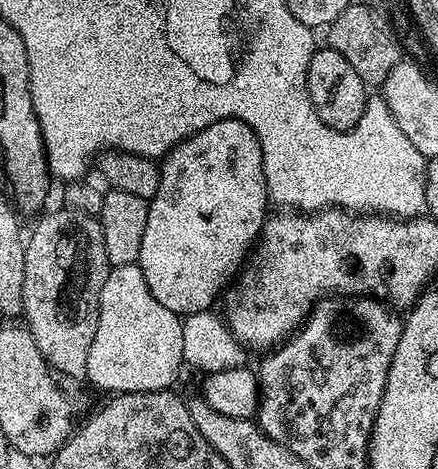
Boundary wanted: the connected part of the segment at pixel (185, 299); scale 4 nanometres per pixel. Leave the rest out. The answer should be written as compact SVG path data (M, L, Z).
M220 120L195 135L188 136L186 140L180 140L178 144L160 161L161 177L159 178L159 190L155 190L153 199L149 201L147 210L147 227L143 230L143 246L139 250L137 264L146 278L147 286L151 294L155 296L156 302L165 306L179 317L187 317L196 312L208 312L214 307L213 299L220 297L226 291L227 285L241 271L251 249L256 245L261 228L265 225L267 213L271 208L271 197L269 185L265 178L265 167L263 166L263 154L259 146L259 138L242 120Z

